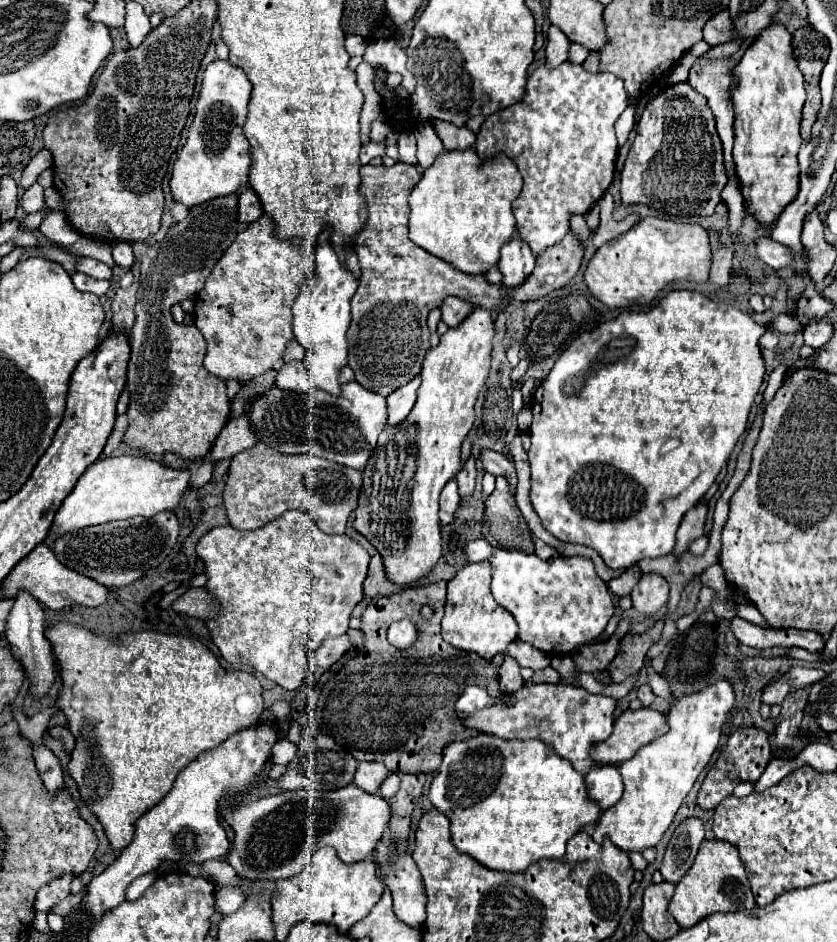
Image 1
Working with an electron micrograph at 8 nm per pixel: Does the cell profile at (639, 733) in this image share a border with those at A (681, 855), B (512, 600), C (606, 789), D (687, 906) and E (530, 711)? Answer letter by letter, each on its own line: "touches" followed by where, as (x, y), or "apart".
A: apart
B: apart
C: touches (607, 763)
D: apart
E: touches (599, 741)

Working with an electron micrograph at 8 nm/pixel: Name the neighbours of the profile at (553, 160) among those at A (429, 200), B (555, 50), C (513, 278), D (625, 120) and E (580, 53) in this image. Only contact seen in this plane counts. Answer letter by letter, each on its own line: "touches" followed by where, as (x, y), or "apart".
A: touches (518, 171)
B: touches (556, 66)
C: touches (526, 243)
D: touches (614, 125)
E: touches (573, 63)

